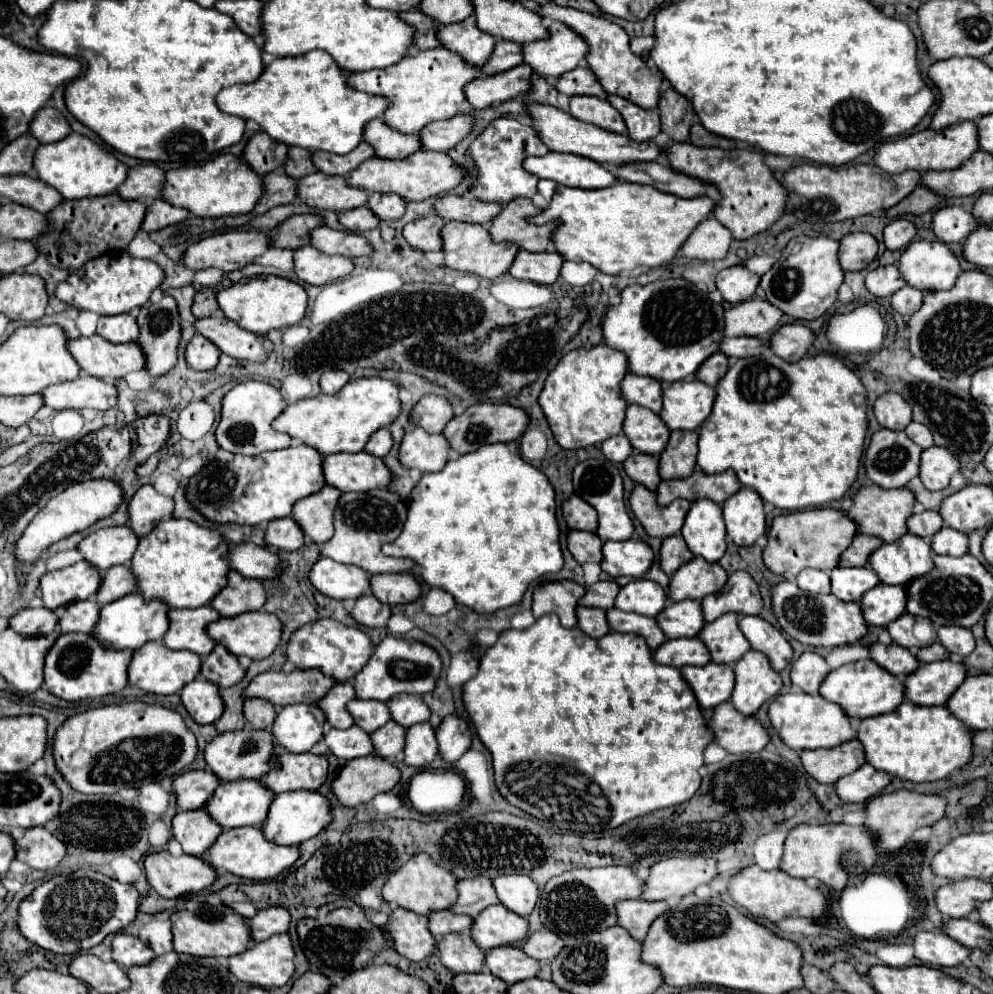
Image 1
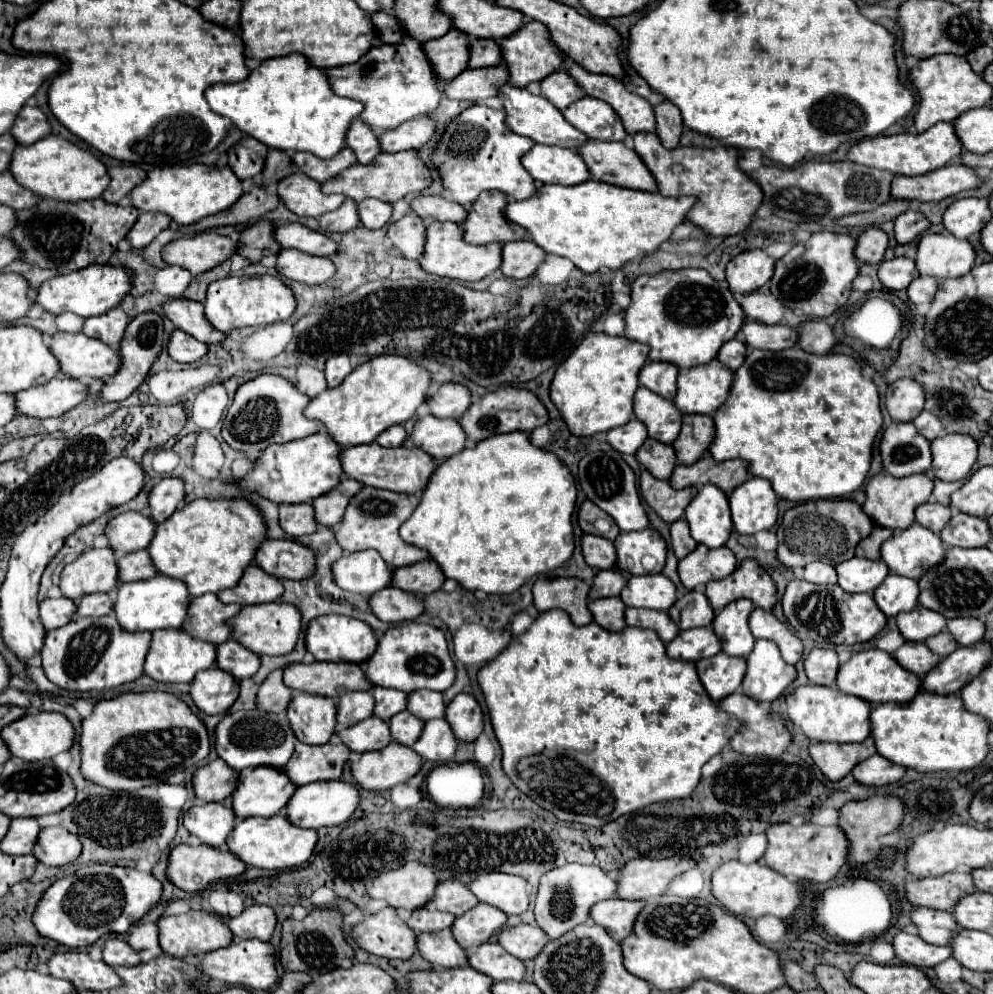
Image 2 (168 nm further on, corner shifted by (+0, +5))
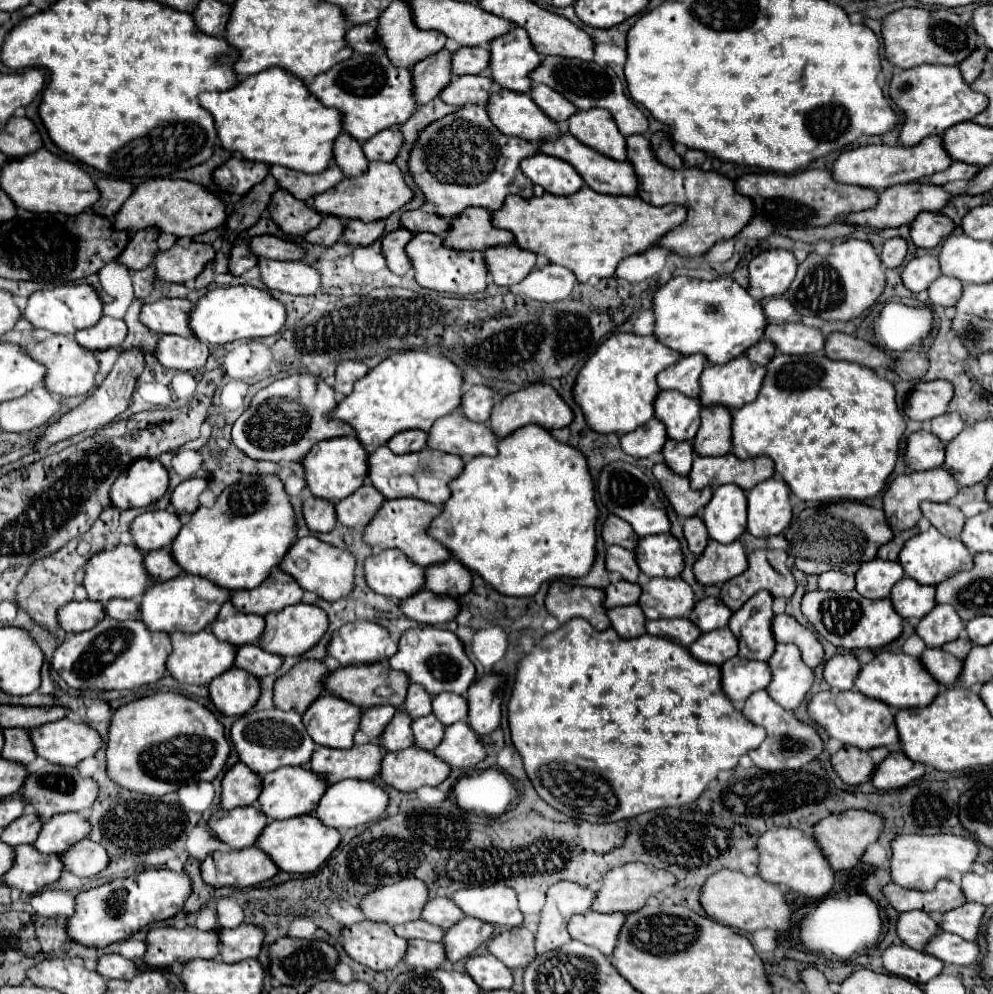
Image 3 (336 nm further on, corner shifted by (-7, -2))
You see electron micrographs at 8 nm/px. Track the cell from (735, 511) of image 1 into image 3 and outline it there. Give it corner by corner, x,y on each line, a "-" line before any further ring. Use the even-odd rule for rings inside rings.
774,476
748,492
748,532
756,538
780,534
792,520
790,488

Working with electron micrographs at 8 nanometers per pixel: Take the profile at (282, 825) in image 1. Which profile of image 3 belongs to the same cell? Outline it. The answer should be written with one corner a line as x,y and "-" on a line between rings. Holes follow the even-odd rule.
344,780
340,784
328,786
324,798
320,800
316,808
316,816
332,828
346,830
346,828
356,828
356,826
380,820
386,808
388,808
388,792
382,786
368,782
368,780
366,782
364,780

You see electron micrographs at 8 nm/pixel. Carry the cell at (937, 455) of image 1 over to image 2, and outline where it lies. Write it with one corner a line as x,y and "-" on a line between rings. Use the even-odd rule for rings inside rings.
947,433
931,441
933,463
931,471
941,481
961,481
971,471
977,459
977,445
971,437
959,433

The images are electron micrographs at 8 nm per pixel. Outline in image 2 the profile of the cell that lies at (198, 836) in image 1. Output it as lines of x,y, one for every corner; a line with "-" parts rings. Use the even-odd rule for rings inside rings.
197,803
183,815
185,829
201,843
219,847
229,837
229,829
235,825
233,811
225,803

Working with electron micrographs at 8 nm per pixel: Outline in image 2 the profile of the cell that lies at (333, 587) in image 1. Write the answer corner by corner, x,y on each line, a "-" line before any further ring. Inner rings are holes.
371,549
343,555
333,563
333,581
345,591
367,597
387,587
391,583
391,573
393,569

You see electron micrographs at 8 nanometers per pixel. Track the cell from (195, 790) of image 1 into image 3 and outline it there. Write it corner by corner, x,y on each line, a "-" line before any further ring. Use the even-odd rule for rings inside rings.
244,762
234,764
222,780
222,808
232,810
238,806
250,806
258,800
262,778
250,770

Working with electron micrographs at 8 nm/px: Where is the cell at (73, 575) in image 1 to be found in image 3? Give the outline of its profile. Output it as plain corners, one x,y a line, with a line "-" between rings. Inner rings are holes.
118,544
112,550
98,552
96,556
88,560
86,570
84,570
84,588
88,592
88,598
104,602
104,604
112,598
140,598
146,592
150,580
152,578
144,568
142,550
136,546
126,546
126,544

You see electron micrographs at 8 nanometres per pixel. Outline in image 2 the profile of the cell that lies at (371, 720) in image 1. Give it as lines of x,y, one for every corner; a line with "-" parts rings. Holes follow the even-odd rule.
373,687
371,693
373,693
373,697
375,697
373,715
375,715
375,717
381,717
383,721
389,721
393,715
397,715
399,711
405,709
407,693
403,693
403,691

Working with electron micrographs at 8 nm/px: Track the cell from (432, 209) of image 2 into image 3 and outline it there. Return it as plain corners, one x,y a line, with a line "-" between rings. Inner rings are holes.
408,210
400,216
400,224
410,230
410,232
432,232
432,234
440,234
446,236
448,232
448,222
440,216
428,214
424,210

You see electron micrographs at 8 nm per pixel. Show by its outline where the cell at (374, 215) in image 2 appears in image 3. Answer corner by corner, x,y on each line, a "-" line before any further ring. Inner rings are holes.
348,220
344,226
344,236
354,246
370,246
384,234
384,220
374,220
372,224
360,224
360,220

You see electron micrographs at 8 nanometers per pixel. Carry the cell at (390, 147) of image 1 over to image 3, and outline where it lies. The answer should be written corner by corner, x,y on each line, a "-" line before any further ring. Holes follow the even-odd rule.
340,134
334,140
334,162
338,164
338,168
342,170
344,176
352,178
352,176
360,176
368,170
368,160
364,158
362,152
362,144
358,140
354,140
348,134

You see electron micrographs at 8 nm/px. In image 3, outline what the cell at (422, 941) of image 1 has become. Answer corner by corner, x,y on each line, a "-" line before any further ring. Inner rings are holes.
370,920
342,928
340,944
346,954
370,970
384,972
394,968
406,952
406,940
396,936
390,926

